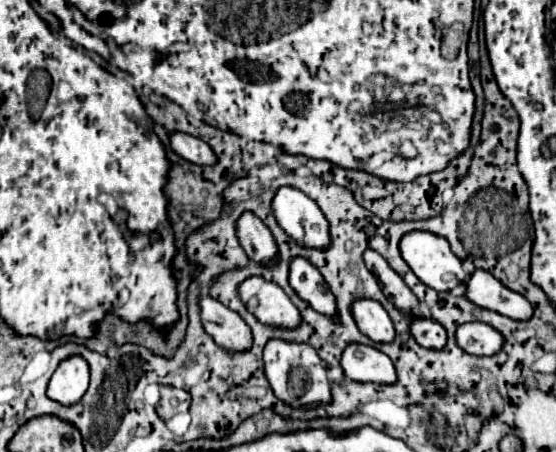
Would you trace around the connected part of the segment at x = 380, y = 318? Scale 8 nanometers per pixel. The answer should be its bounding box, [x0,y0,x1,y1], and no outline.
[351,299,395,343]

